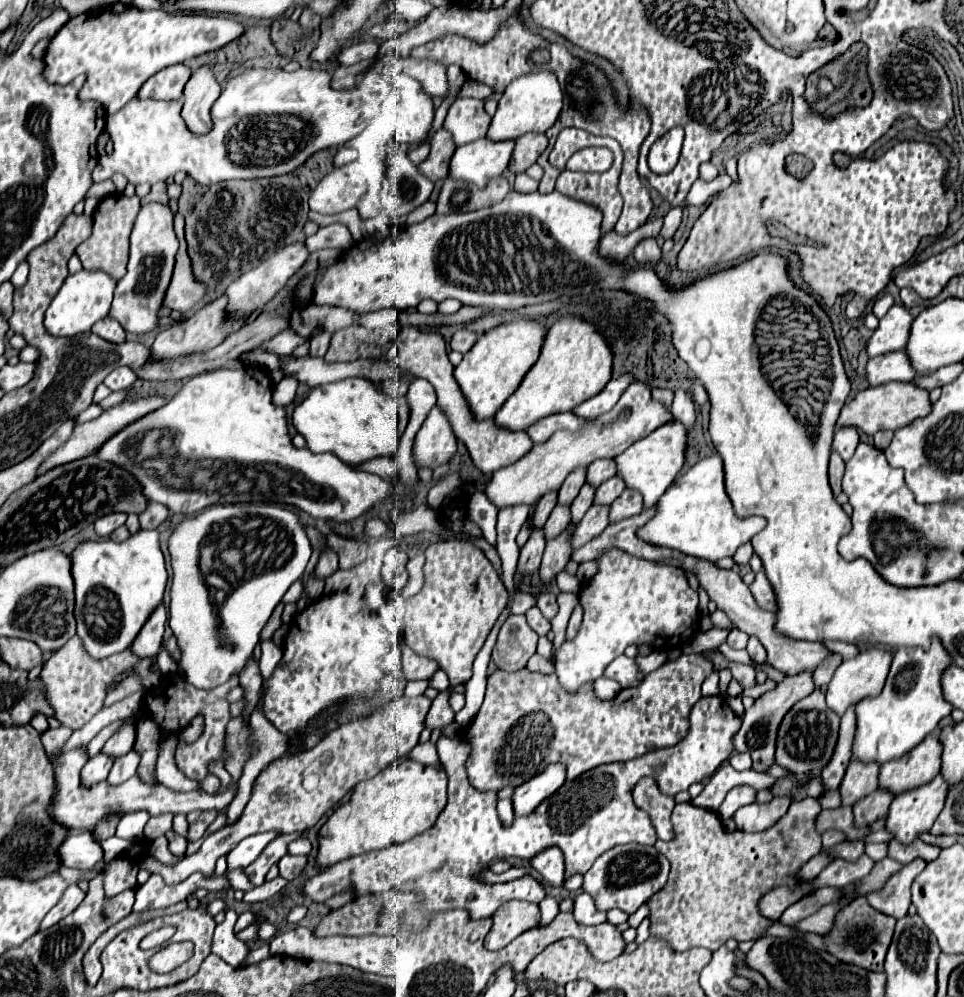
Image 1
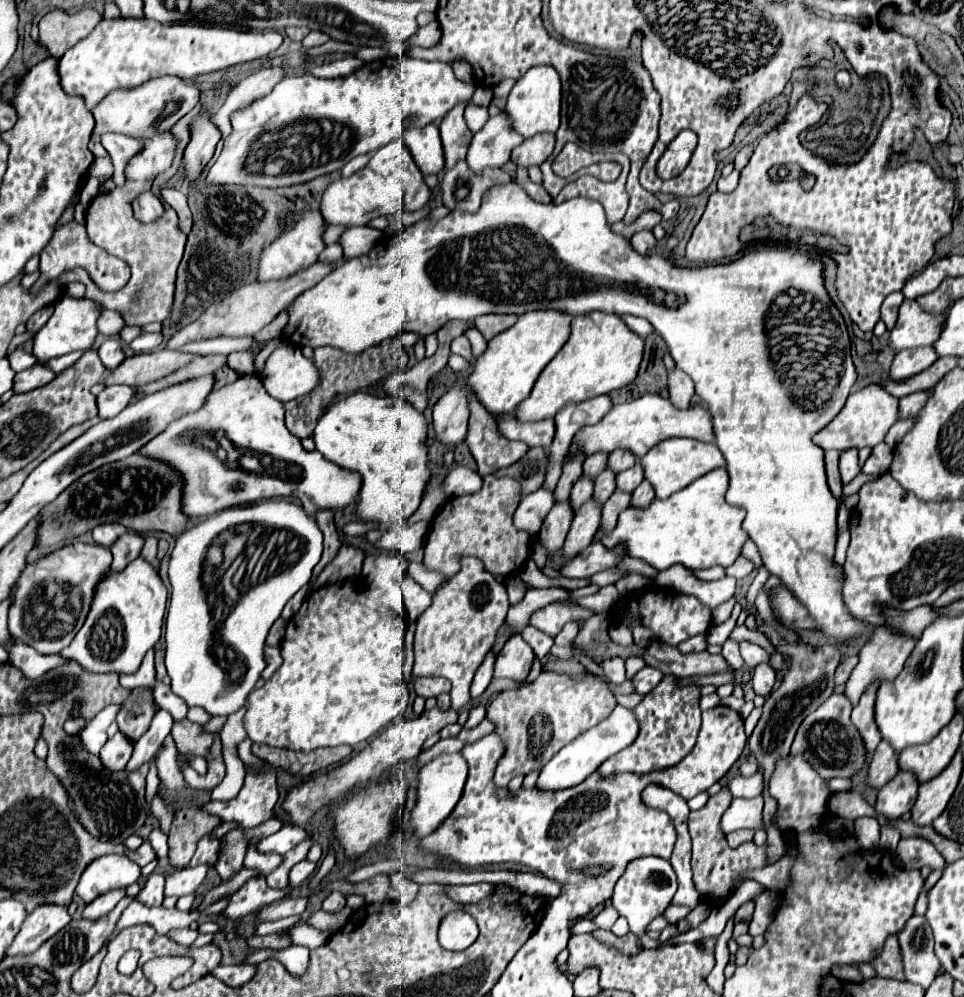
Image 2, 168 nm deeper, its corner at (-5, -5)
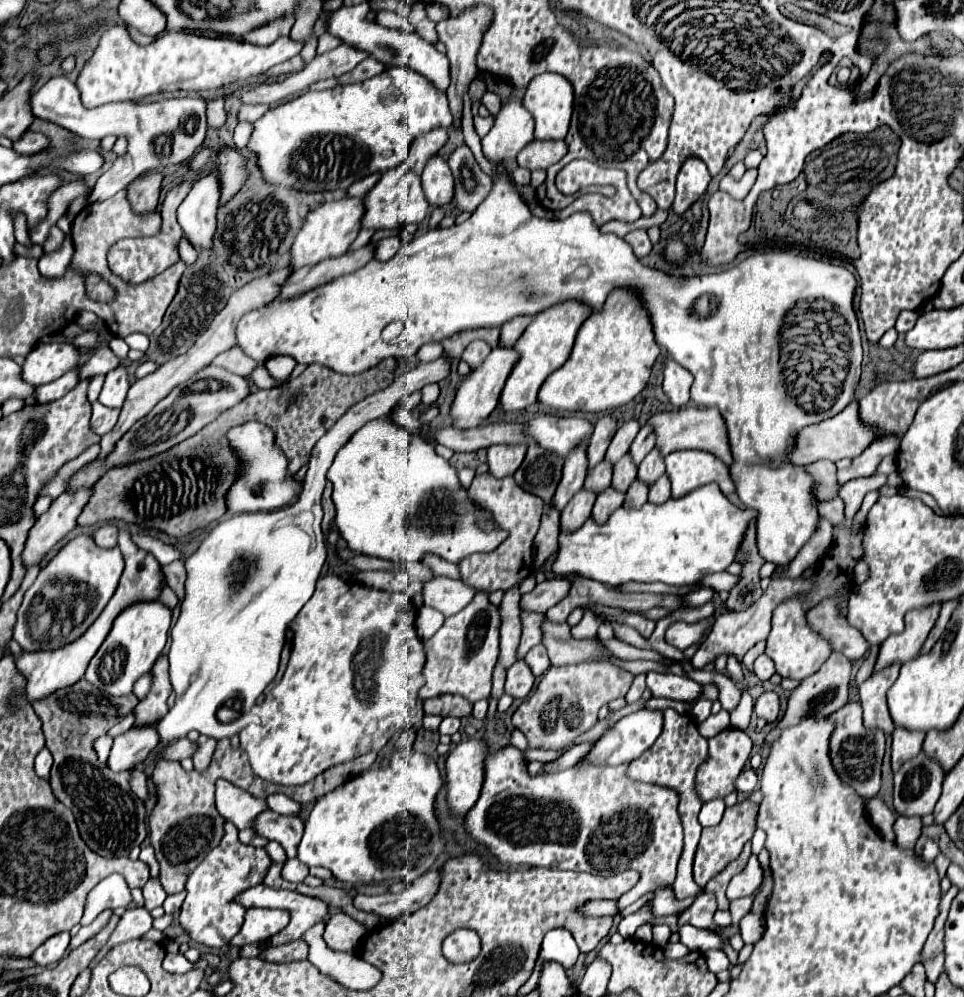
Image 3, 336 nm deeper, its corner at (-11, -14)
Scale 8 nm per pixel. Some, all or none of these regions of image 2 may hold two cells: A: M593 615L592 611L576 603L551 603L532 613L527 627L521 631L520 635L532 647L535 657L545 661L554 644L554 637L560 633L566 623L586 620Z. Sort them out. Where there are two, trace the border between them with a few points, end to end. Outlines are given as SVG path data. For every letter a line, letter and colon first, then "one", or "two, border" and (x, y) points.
A: two, border (528, 624), (532, 624), (553, 638)

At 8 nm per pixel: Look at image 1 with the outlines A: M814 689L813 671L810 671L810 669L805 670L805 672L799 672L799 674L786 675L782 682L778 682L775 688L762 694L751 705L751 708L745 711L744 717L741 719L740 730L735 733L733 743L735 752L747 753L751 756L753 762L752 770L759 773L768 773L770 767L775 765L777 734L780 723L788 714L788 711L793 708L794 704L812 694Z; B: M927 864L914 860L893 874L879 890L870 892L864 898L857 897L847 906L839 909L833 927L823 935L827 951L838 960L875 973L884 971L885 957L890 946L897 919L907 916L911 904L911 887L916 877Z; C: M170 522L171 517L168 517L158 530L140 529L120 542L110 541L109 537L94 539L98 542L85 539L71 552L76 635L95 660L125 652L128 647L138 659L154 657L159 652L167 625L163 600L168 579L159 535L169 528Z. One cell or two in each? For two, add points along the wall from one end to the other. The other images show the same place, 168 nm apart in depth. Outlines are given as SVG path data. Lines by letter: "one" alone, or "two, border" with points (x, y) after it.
A: one
B: two, border (865, 896), (865, 899), (873, 907), (897, 918)
C: two, border (162, 602), (150, 614), (133, 639), (130, 647)

